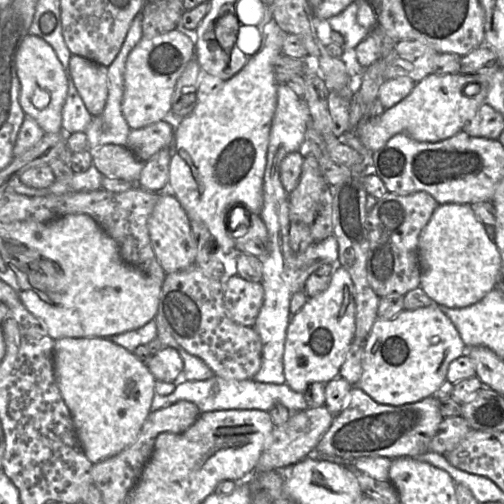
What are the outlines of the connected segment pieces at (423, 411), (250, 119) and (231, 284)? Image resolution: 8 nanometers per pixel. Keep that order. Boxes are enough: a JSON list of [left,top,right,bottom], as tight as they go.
[[312,386,443,458],[168,19,288,255],[223,275,264,327]]

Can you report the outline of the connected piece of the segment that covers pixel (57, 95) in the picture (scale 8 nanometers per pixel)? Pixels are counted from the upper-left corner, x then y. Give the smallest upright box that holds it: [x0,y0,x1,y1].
[16,34,68,134]

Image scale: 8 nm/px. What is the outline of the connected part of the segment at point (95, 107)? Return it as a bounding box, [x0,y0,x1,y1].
[69,54,108,115]

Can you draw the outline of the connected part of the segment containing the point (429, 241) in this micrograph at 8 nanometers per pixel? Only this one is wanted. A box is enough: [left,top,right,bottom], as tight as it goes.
[417,204,502,308]

